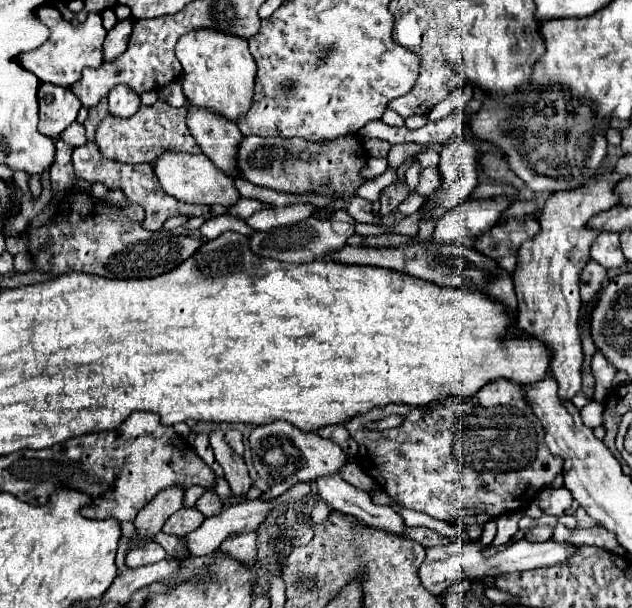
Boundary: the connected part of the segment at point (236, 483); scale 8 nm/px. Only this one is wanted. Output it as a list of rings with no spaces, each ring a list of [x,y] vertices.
[[[223,430],[211,432],[209,442],[215,452],[215,460],[221,464],[225,478],[229,482],[229,488],[231,488],[231,496],[225,500],[225,506],[233,506],[233,504],[247,500],[247,492],[251,488],[251,478],[247,474],[243,458],[239,454],[235,454],[229,448],[229,444],[223,440]]]

